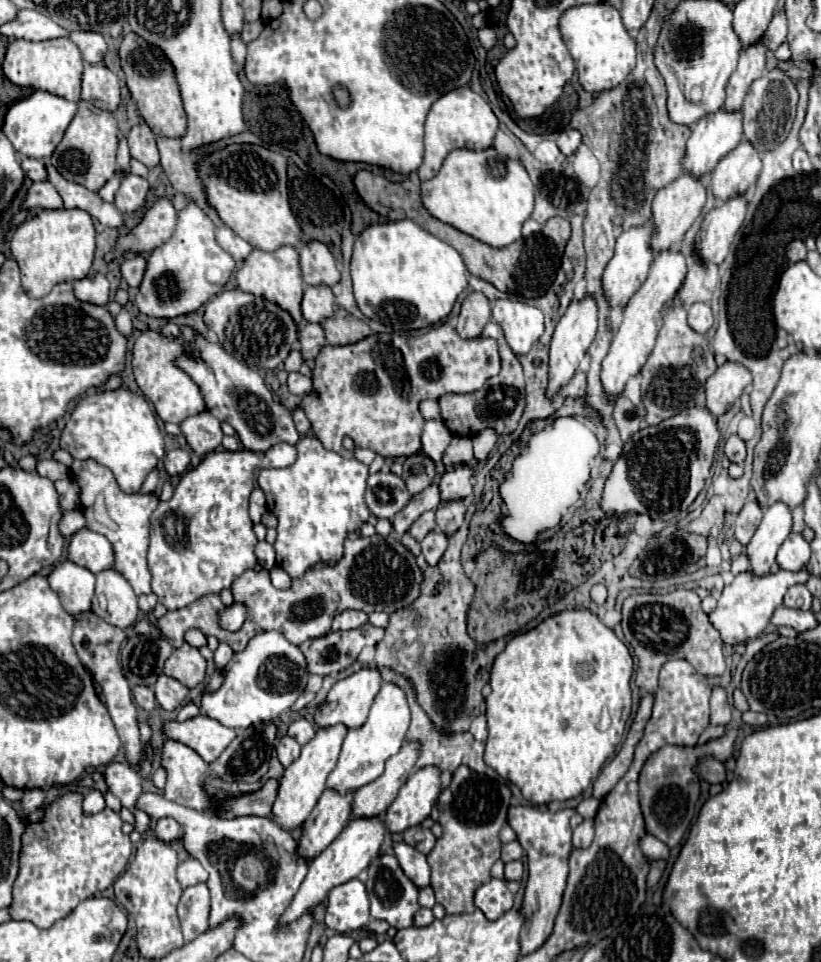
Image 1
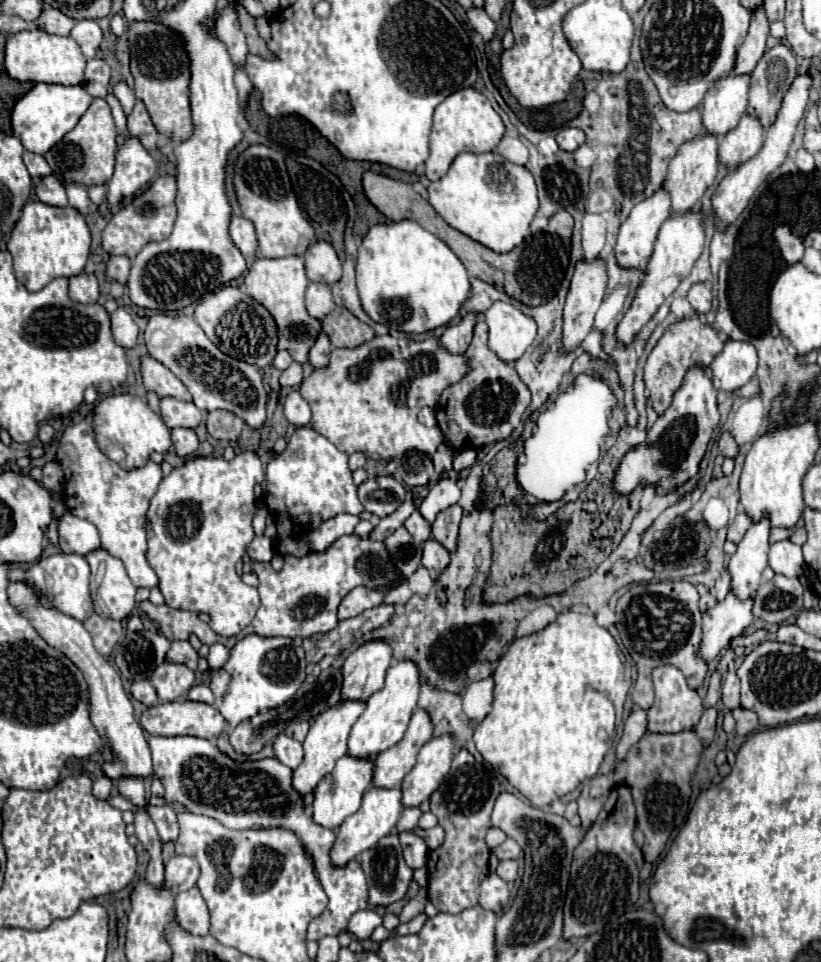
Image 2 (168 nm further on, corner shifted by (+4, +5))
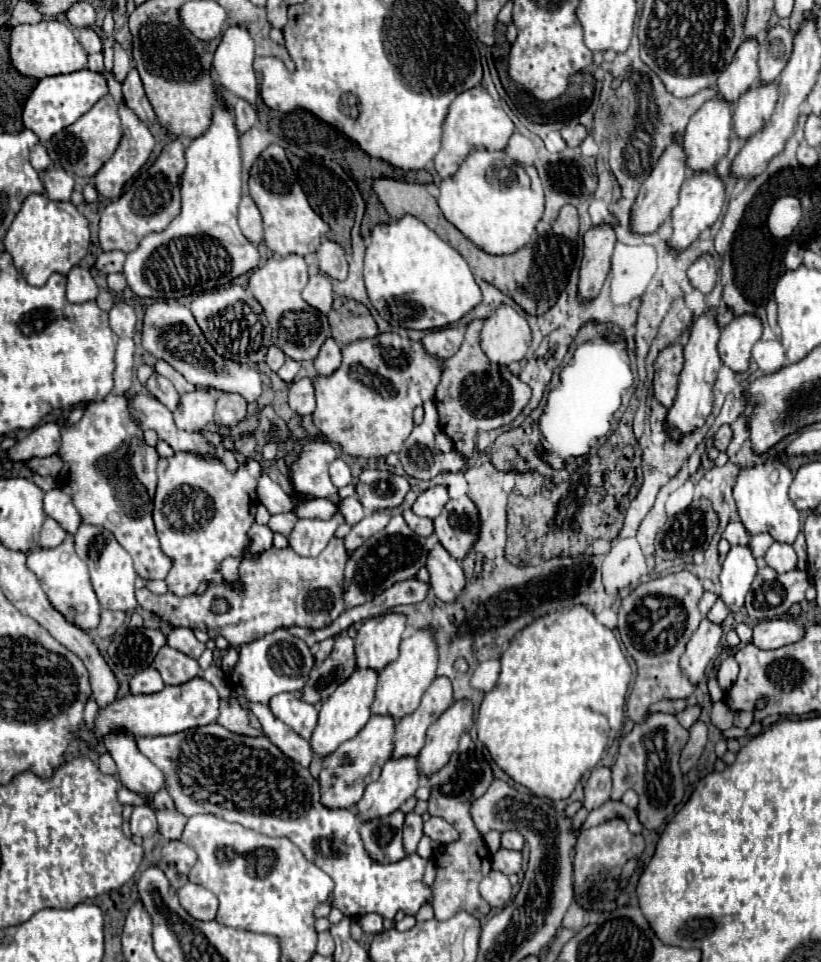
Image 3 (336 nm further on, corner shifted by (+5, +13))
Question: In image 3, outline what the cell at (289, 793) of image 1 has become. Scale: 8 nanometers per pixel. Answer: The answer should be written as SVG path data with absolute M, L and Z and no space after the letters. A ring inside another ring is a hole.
M355 670L349 680L345 680L321 706L319 710L319 722L313 730L313 736L309 740L315 756L329 756L329 752L335 752L337 746L345 740L353 740L357 732L367 724L371 712L369 706L375 696L375 684L377 684L377 672L373 670Z

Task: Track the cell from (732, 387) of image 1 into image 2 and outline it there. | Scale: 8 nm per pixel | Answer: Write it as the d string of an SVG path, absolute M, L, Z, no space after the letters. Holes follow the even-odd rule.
M726 340L724 350L712 360L712 382L718 390L730 390L744 386L758 366L756 348L750 342Z

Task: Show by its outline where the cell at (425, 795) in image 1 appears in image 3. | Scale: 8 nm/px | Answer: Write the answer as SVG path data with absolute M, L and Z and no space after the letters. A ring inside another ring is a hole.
M469 700L455 702L449 706L441 718L429 726L425 746L417 754L417 770L421 776L431 776L441 770L449 756L457 750L459 736L469 726L473 726L473 706Z

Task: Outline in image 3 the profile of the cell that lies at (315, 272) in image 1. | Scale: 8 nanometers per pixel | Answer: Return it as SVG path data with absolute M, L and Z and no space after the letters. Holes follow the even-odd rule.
M323 240L321 248L317 250L317 266L323 274L335 278L335 280L345 280L347 276L347 258L343 248L333 242L333 240Z

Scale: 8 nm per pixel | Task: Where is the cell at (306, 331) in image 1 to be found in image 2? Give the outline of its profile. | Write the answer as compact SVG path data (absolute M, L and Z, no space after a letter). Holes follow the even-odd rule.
M322 332L322 336L318 336L314 348L310 350L310 364L312 364L312 368L326 368L328 358L330 358L330 340Z

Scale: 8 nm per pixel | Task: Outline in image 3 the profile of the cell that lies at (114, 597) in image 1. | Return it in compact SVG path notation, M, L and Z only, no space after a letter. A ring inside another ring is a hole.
M83 524L79 528L79 532L75 534L75 550L79 554L79 558L87 560L89 566L89 574L91 574L91 582L97 600L103 608L107 610L121 610L121 612L133 612L137 606L135 600L135 570L133 570L133 560L129 556L129 552L125 552L121 548L121 544L115 540L115 536L99 526L91 526L91 524Z

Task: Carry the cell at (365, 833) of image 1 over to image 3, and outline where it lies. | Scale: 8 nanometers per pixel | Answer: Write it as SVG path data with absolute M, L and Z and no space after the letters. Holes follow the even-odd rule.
M417 758L389 760L381 770L379 780L365 788L365 796L355 804L355 814L361 822L385 818L399 810L399 806L415 794L417 786Z

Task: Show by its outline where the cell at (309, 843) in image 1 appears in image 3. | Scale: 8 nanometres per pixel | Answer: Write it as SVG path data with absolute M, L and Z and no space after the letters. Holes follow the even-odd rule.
M371 716L365 728L357 734L357 738L343 742L333 754L323 758L319 786L321 786L321 804L325 804L325 808L351 808L363 798L365 786L377 780L383 764L391 758L393 732L395 732L393 718Z

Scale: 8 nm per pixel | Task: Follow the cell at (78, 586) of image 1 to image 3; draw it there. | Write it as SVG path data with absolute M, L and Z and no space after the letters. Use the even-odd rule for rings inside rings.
M67 534L67 538L57 548L37 548L27 554L27 568L35 572L37 580L41 582L45 594L49 596L55 610L59 610L69 622L83 630L93 630L99 624L99 612L101 606L97 602L97 596L93 592L87 564L77 556L73 546L73 536Z

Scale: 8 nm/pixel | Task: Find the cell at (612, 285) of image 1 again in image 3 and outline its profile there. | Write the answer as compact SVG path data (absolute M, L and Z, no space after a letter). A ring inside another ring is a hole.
M675 142L673 146L669 146L663 156L659 158L657 166L653 168L653 172L647 176L647 180L641 184L641 190L637 194L637 200L633 204L633 212L631 212L631 232L635 234L653 234L659 230L659 226L669 218L673 206L677 204L677 194L679 188L683 184L687 176L687 168L685 168L685 154L679 142Z

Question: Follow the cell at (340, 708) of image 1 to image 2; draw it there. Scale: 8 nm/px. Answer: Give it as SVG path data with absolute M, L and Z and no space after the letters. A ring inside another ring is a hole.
M370 640L356 648L342 666L342 700L368 700L384 686L390 662L392 646L386 640Z

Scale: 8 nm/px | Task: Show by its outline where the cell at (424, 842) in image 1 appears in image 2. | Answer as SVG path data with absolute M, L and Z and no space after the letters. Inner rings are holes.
M434 826L434 828L430 828L430 830L414 828L414 832L418 832L418 834L426 840L426 844L428 844L430 850L436 850L436 848L442 846L442 842L444 842L444 830L442 830L440 826Z

